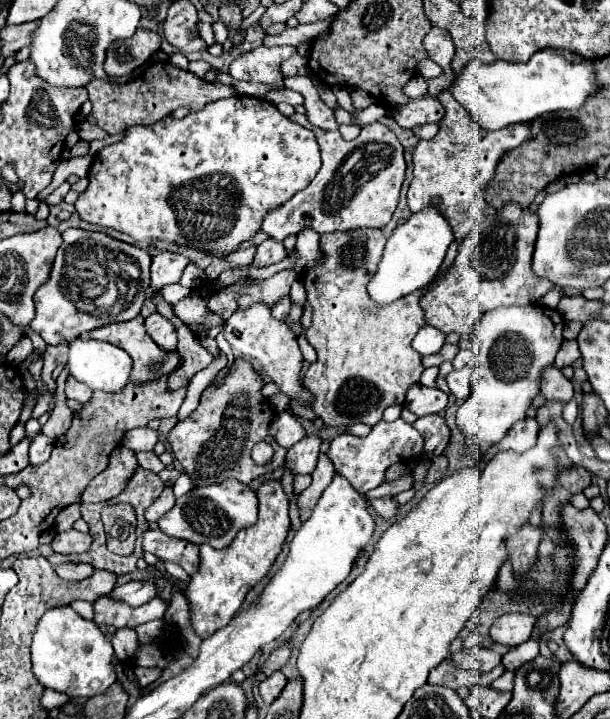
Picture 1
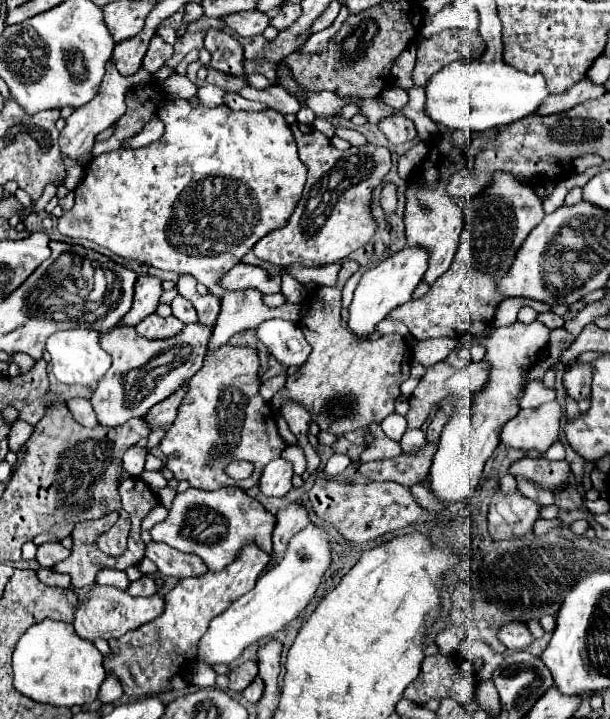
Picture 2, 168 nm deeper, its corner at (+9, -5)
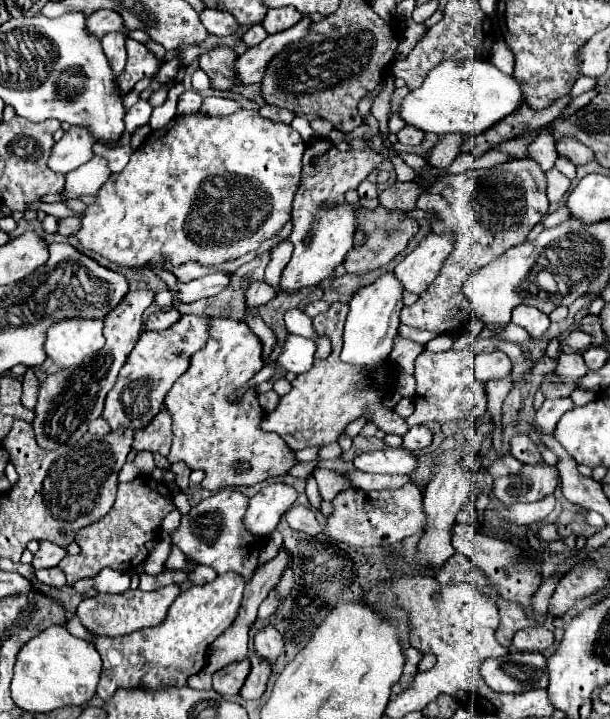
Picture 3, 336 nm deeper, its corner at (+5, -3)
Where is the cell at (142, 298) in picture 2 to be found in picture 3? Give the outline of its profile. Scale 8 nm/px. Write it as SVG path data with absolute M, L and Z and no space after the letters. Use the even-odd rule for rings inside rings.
M153 290L129 292L123 298L123 302L115 310L111 310L105 318L103 334L107 342L103 350L89 362L83 362L83 366L79 368L65 368L47 376L47 380L39 388L39 402L35 406L35 420L33 420L35 436L41 448L53 450L61 444L75 444L87 432L87 424L101 416L105 396L113 388L119 368L123 366L127 354L135 346L143 326L141 320L143 312L153 304L153 300L155 300Z

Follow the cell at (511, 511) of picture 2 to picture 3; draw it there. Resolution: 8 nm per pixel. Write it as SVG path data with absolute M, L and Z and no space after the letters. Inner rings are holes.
M525 466L519 474L499 476L493 480L493 494L503 506L517 502L535 502L553 494L557 486L555 466Z

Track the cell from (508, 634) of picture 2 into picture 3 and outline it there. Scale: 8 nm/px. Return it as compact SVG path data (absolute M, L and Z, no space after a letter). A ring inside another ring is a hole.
M545 626L523 628L513 636L513 646L525 652L541 652L553 644L553 632Z

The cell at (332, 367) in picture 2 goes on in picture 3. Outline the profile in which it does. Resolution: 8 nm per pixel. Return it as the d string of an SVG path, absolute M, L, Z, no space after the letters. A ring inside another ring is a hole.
M333 302L327 314L321 314L321 318L319 316L313 318L313 328L317 336L331 340L331 354L323 360L315 360L311 370L299 374L291 382L291 392L281 396L275 412L269 412L263 418L261 424L263 430L279 434L293 450L335 442L345 430L345 426L355 422L361 416L375 422L377 428L387 434L395 432L403 436L409 430L405 420L393 410L385 408L383 404L385 396L393 392L395 364L383 362L371 370L371 368L359 368L355 364L347 364L339 360L339 352L343 348L343 326L345 326L347 312L349 312L347 304Z

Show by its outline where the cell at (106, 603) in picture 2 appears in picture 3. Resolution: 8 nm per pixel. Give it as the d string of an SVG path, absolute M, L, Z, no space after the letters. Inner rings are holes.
M165 586L155 592L141 592L141 590L127 590L123 594L109 594L99 592L99 596L81 600L77 606L77 618L81 624L99 636L123 636L131 634L135 630L143 630L147 626L157 626L165 620L169 606L181 592L179 586Z

